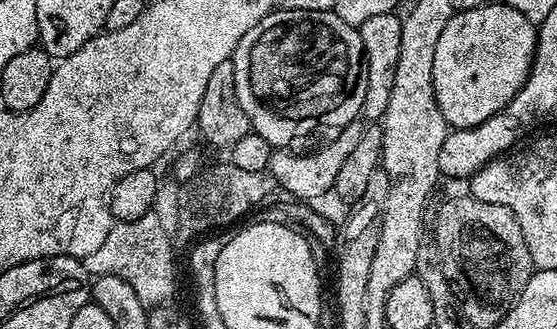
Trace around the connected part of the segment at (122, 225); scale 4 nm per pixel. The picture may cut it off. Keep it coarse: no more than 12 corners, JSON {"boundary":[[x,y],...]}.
{"boundary":[[156,212],[113,221],[82,261],[150,307],[176,290],[174,238]]}

